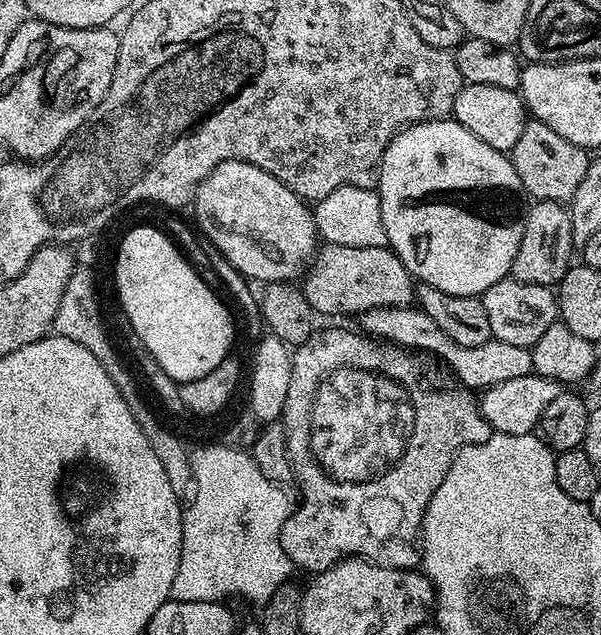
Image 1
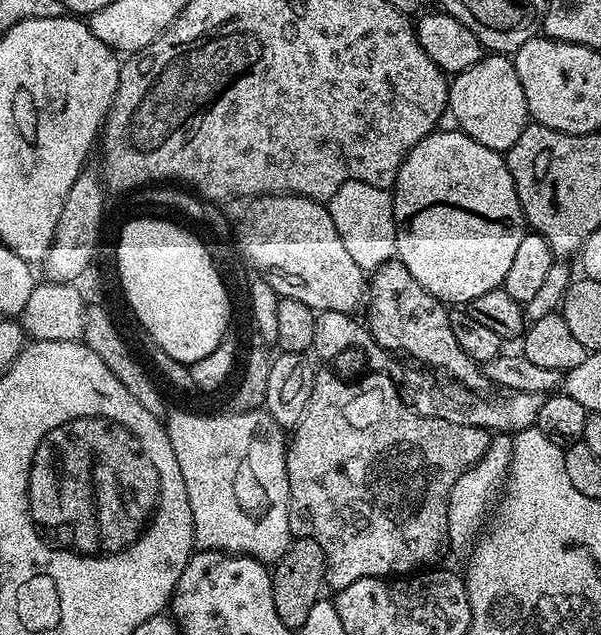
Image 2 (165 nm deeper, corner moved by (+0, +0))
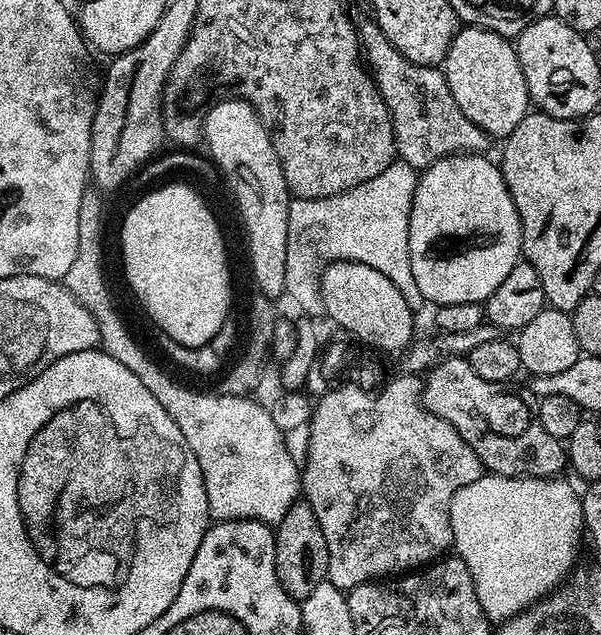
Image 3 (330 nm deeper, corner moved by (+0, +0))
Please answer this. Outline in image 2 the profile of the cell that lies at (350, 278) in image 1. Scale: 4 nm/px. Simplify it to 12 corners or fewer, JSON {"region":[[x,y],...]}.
{"region":[[398,258],[371,273],[378,346],[469,390],[489,387],[444,301]]}

